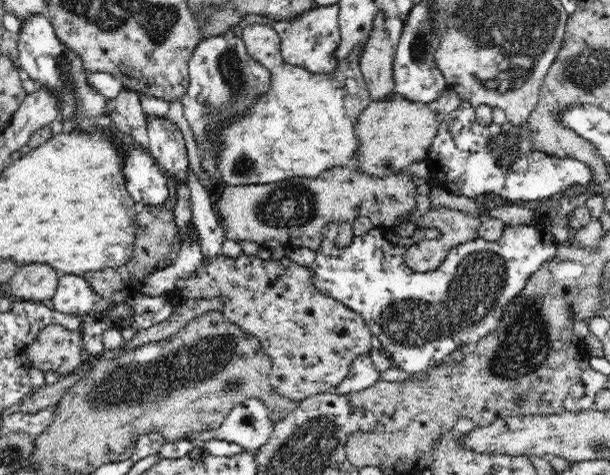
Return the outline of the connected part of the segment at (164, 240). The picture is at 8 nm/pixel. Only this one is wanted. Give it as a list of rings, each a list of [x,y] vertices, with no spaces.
[[[143,206],[142,212],[136,216],[138,232],[134,238],[133,253],[130,260],[113,269],[81,274],[90,283],[92,289],[95,289],[111,304],[118,304],[129,296],[137,294],[144,284],[147,274],[168,268],[176,260],[179,253],[181,244],[180,239],[178,239],[178,227],[176,227],[173,217],[174,212],[166,211],[165,206]]]

